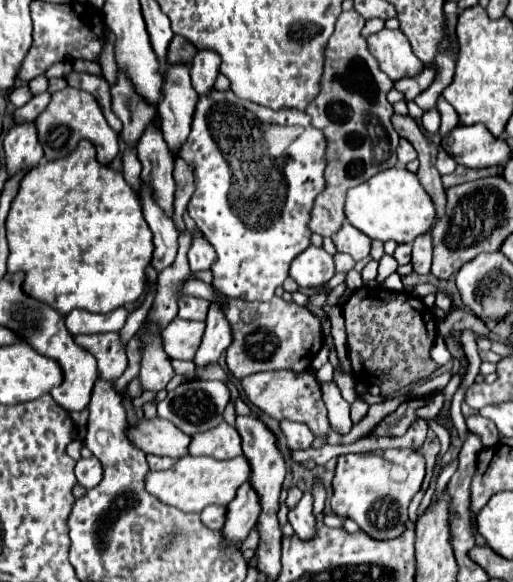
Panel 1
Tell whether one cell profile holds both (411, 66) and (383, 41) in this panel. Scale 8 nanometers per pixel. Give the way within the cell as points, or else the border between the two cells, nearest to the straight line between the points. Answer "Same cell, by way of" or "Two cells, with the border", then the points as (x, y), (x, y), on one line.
Same cell, by way of (394, 46)

